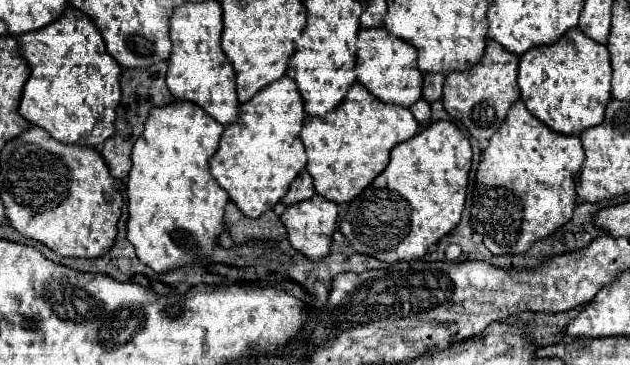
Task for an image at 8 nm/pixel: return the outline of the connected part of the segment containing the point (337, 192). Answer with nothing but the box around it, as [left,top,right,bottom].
[301,83,419,203]

